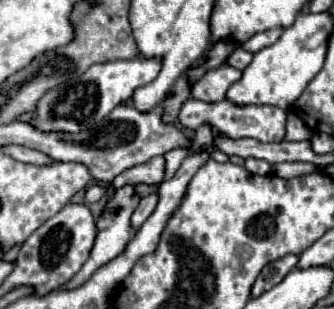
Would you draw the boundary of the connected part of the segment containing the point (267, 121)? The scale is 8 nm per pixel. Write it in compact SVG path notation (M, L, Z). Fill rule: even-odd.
M190 97L182 105L178 121L184 129L196 131L200 125L210 125L210 127L226 133L226 137L230 137L230 139L248 137L248 139L256 139L260 143L280 143L280 141L284 141L284 135L286 135L286 111L282 111L278 107L270 107L270 105L238 107L226 99L218 101L218 103L206 103L206 101L198 101L198 99Z

